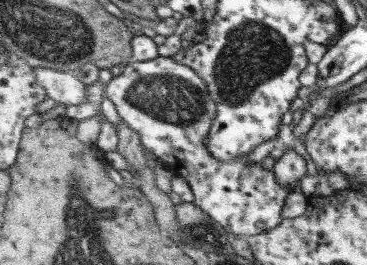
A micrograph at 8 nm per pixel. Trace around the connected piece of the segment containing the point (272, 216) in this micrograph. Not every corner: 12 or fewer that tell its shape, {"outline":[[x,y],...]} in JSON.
{"outline":[[174,57],[106,93],[193,202],[235,235],[283,222],[293,187],[206,143],[219,103]]}

